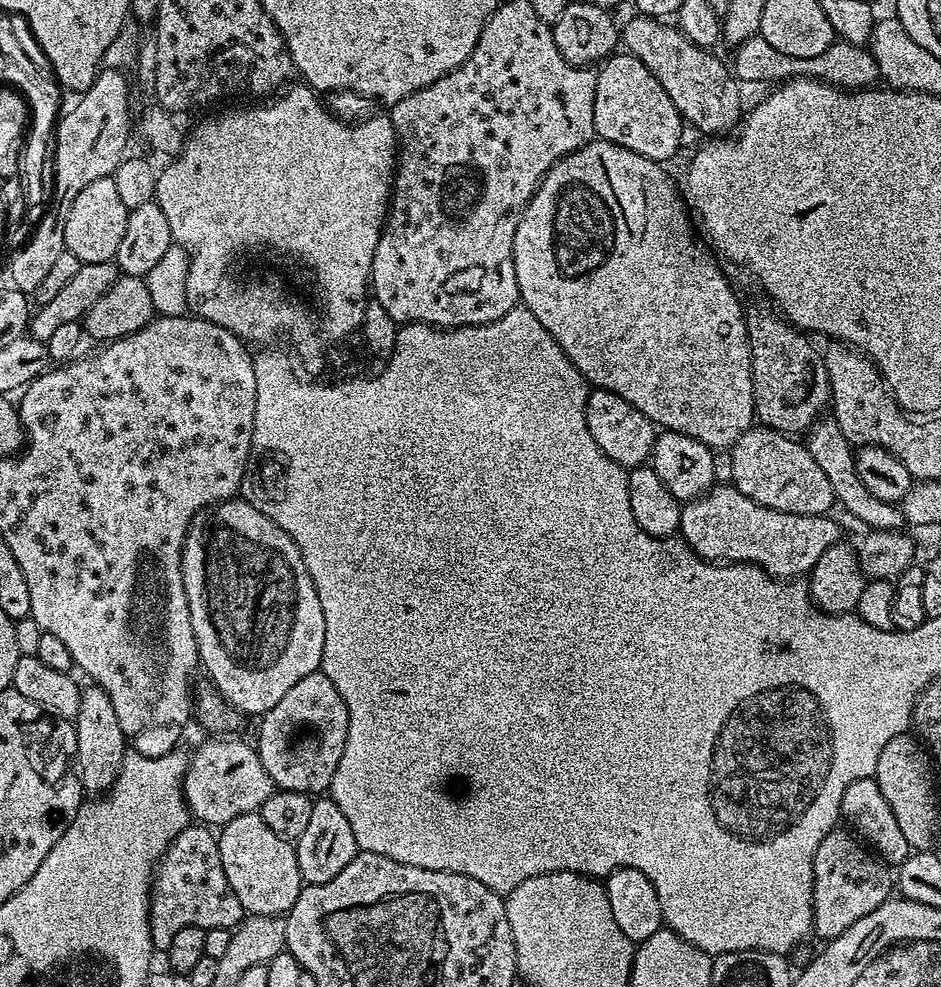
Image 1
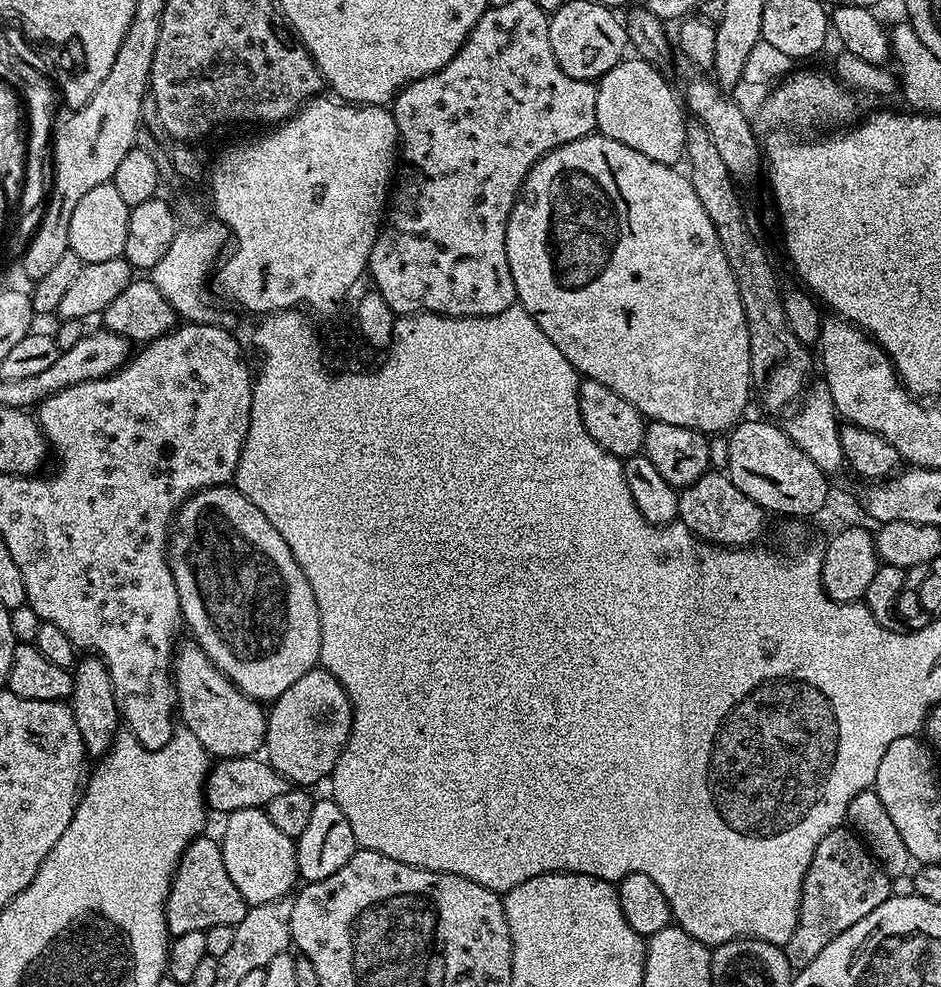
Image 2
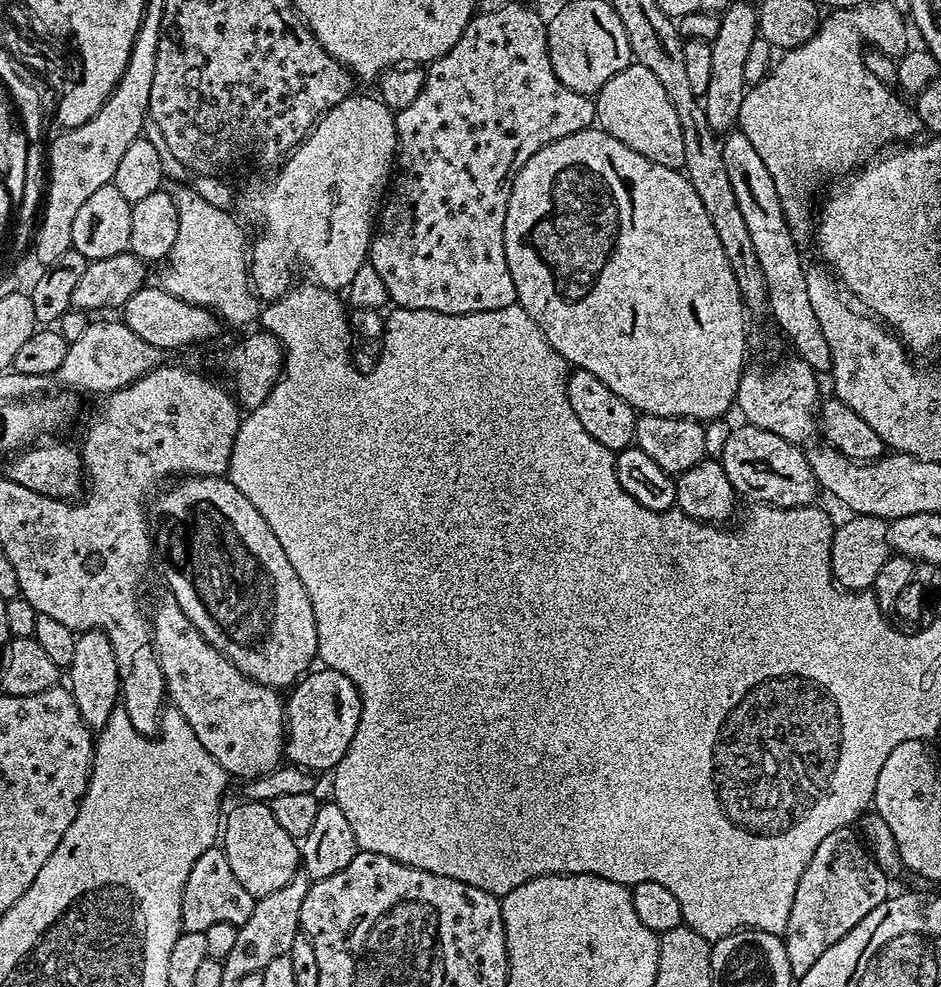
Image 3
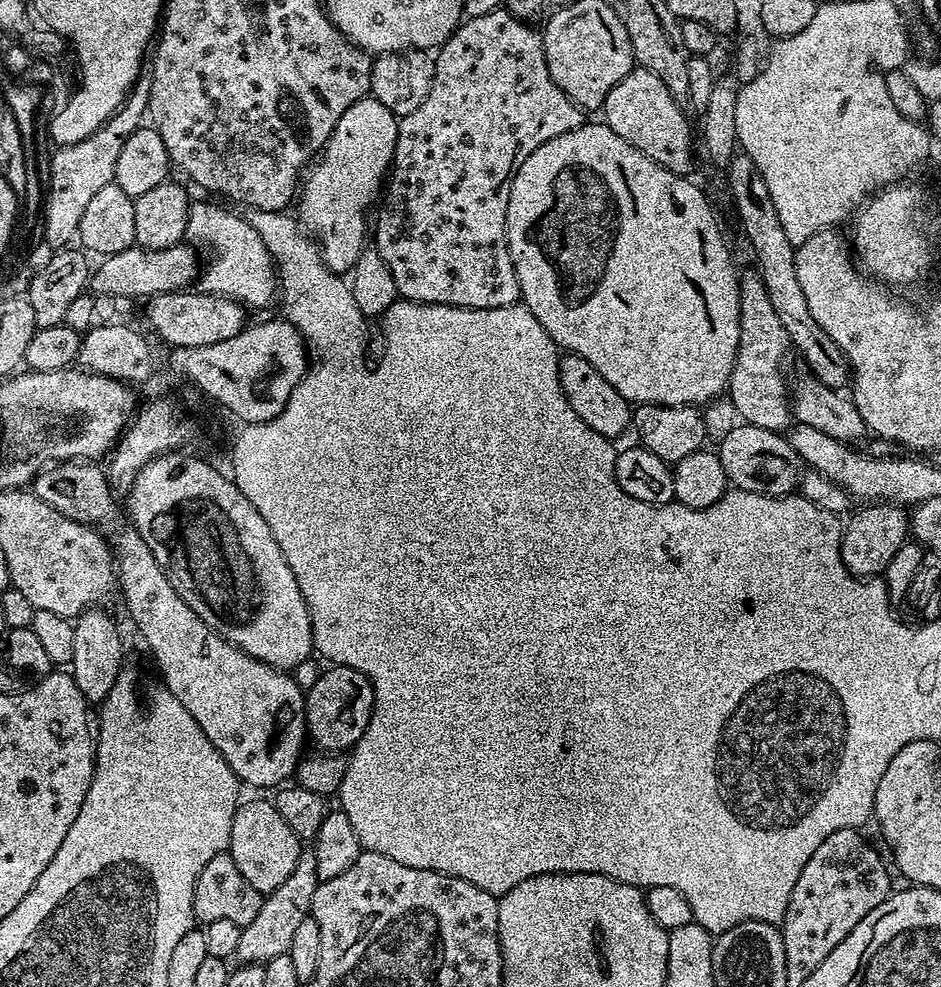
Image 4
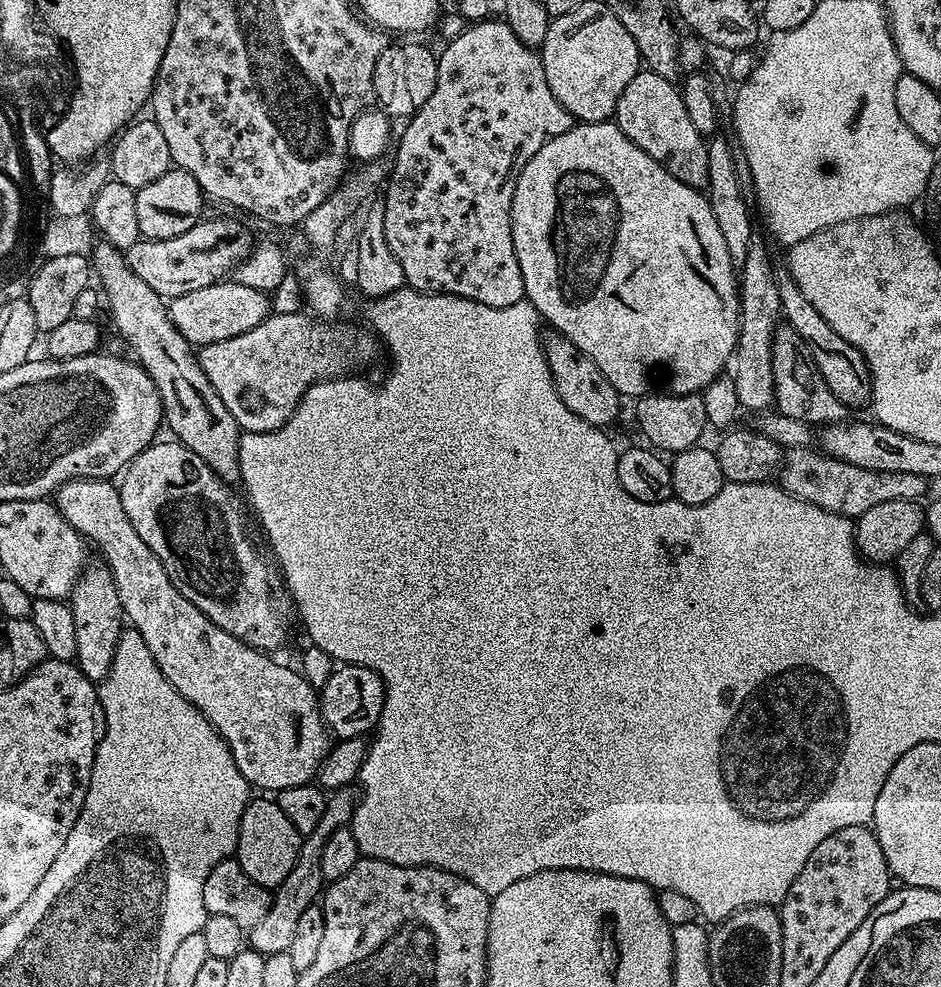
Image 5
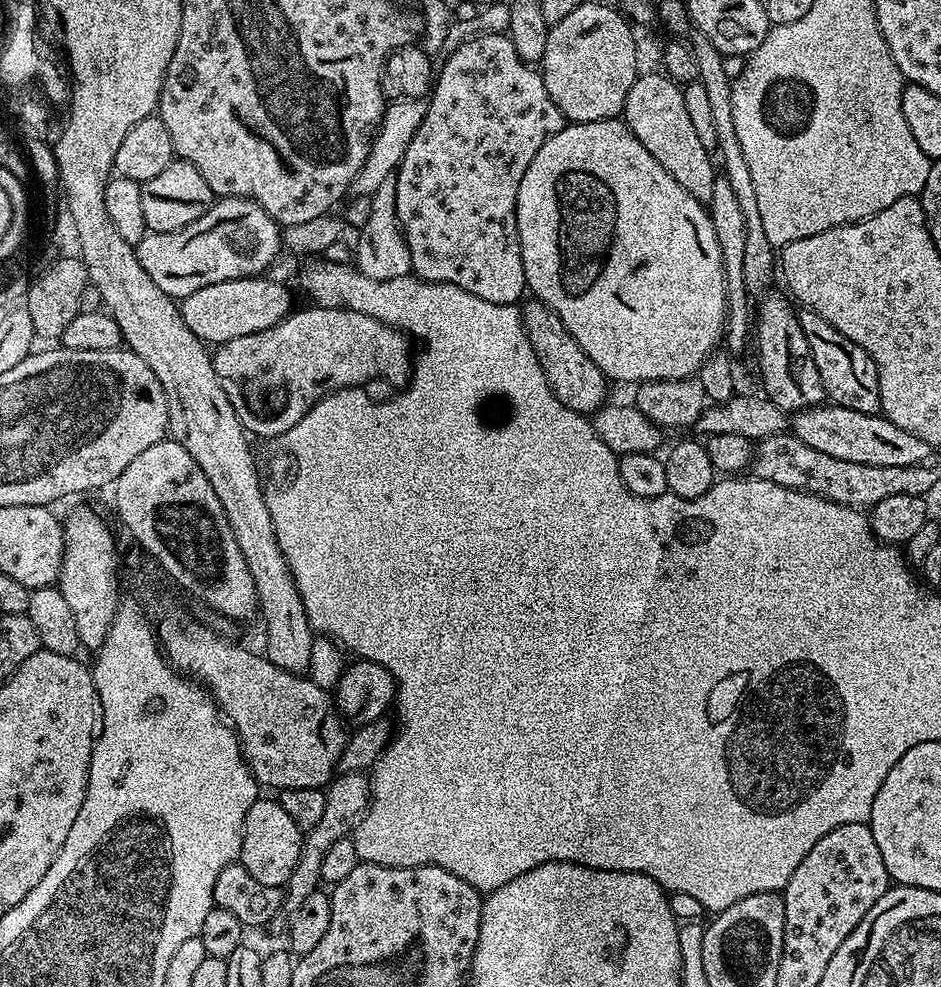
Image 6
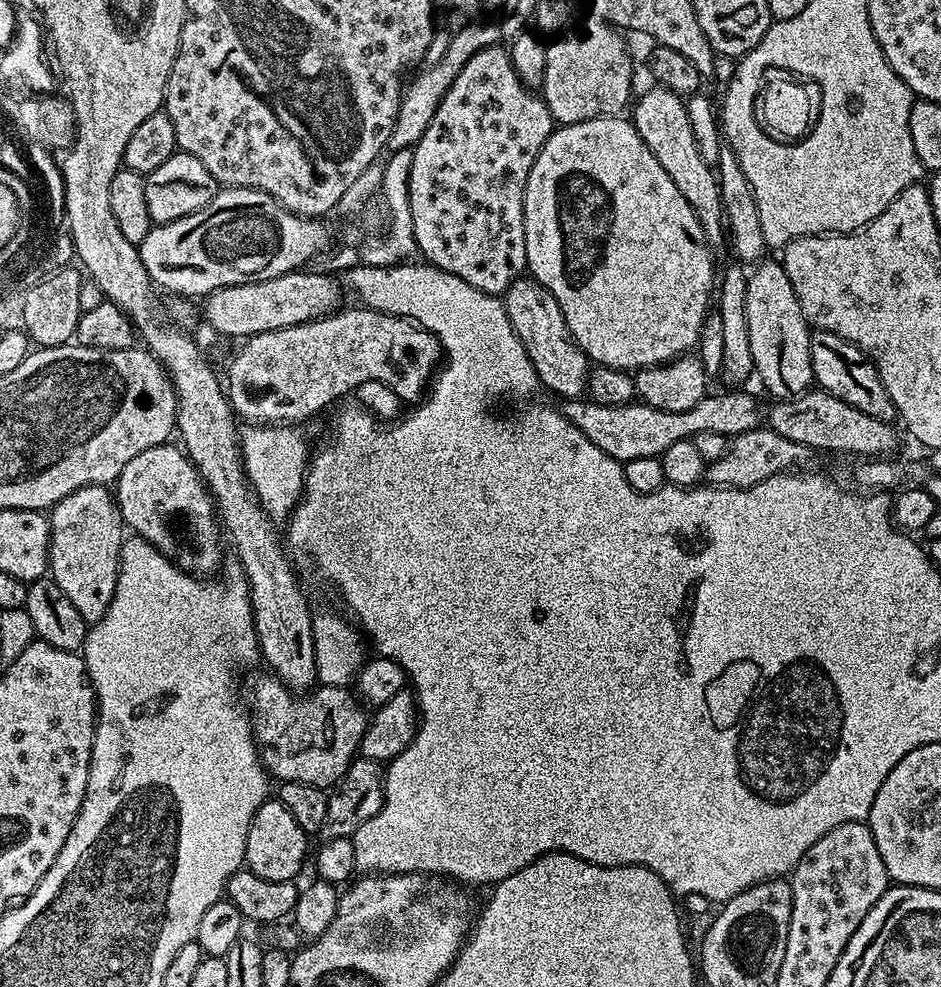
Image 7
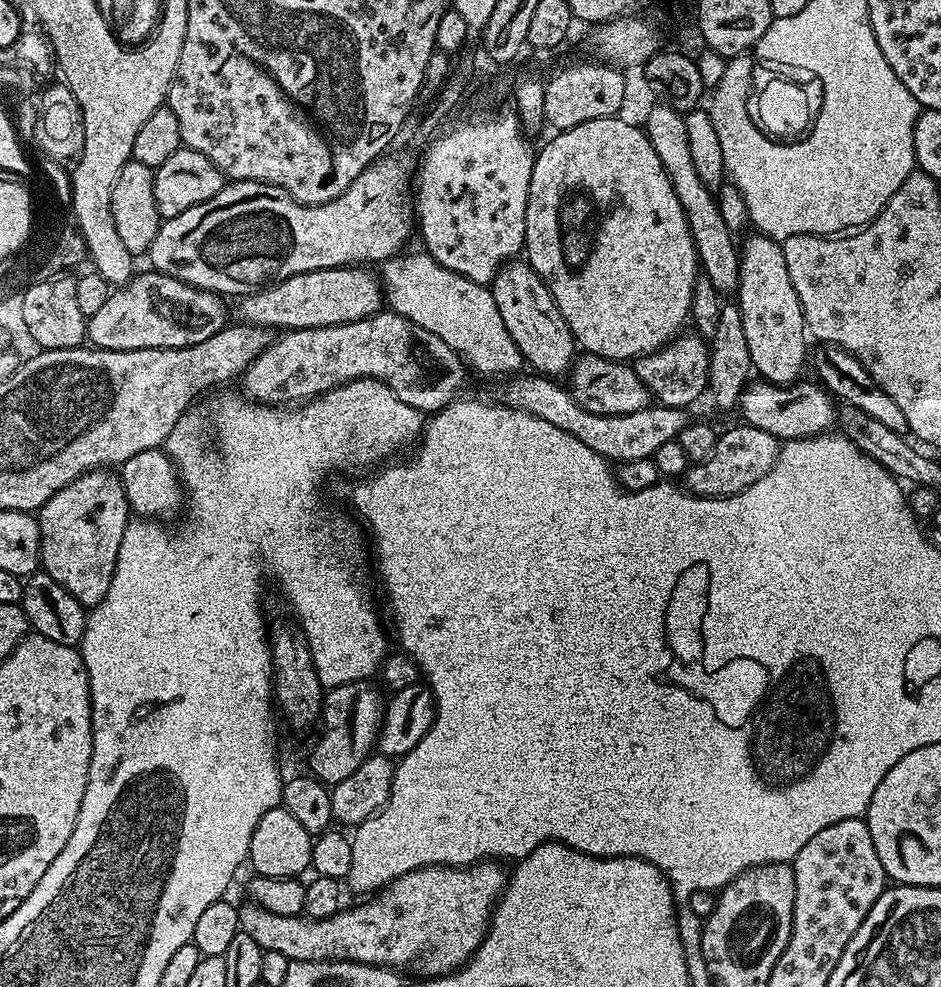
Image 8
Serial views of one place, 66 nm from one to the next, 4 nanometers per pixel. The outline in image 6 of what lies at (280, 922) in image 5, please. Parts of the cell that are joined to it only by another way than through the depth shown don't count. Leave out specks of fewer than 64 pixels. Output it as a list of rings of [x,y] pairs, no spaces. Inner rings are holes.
[[[340,772],[328,781],[324,788],[324,797],[326,807],[322,819],[318,821],[318,826],[314,826],[314,830],[304,833],[298,866],[283,887],[283,911],[288,914],[298,910],[298,906],[302,906],[307,896],[314,894],[321,887],[322,861],[326,859],[330,846],[338,842],[338,838],[346,838],[356,831],[356,827],[360,825],[360,819],[364,817],[364,811],[368,809],[368,801],[372,799],[372,786],[369,777],[363,772]]]

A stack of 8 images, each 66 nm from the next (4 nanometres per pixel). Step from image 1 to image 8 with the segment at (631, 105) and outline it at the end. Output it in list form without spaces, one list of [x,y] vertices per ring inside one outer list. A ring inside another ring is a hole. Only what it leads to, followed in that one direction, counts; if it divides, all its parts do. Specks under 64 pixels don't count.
[[[660,102],[657,105],[657,108],[649,110],[648,117],[642,121],[642,127],[650,138],[650,146],[654,146],[654,154],[658,154],[658,162],[662,162],[674,186],[674,194],[678,194],[678,202],[682,202],[682,210],[690,226],[690,234],[696,247],[696,255],[700,258],[703,275],[708,276],[720,294],[735,293],[740,287],[740,254],[738,244],[732,241],[735,240],[734,233],[726,230],[726,222],[722,222],[722,214],[718,214],[713,189],[706,187],[694,170],[683,115],[675,112],[669,104]]]

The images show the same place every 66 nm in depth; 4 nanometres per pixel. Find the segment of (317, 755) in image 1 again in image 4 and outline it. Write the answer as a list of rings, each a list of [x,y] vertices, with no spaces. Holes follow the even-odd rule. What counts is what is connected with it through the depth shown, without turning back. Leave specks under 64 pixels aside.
[[[338,664],[328,666],[323,672],[324,669],[309,683],[313,684],[307,685],[306,688],[304,697],[306,736],[311,743],[313,740],[320,747],[317,749],[328,754],[340,754],[355,748],[358,738],[362,738],[372,717],[374,690],[366,674],[353,668]]]

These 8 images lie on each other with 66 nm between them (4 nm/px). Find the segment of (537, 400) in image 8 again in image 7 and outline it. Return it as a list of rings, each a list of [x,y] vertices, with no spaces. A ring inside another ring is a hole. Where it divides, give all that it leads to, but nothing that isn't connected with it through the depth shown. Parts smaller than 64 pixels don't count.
[[[748,390],[724,391],[728,392],[720,392],[717,396],[706,394],[694,406],[690,406],[690,410],[681,412],[658,410],[643,402],[606,406],[594,403],[591,398],[564,400],[562,411],[567,420],[578,426],[578,430],[582,430],[582,434],[586,434],[586,438],[598,446],[598,450],[606,450],[610,458],[621,462],[634,458],[658,458],[670,450],[674,442],[691,440],[703,431],[731,438],[761,427],[762,408],[760,412],[759,402],[750,393],[744,392]]]

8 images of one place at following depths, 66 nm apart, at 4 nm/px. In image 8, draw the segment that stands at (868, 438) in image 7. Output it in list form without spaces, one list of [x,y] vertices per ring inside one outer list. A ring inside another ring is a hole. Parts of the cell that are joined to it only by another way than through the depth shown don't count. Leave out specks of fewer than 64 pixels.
[[[767,382],[749,383],[744,393],[740,395],[738,405],[738,412],[744,415],[741,416],[743,423],[758,430],[766,430],[766,434],[774,434],[774,438],[781,442],[825,435],[831,429],[828,427],[834,422],[837,423],[837,405],[819,383],[804,383],[797,382],[787,386]]]

